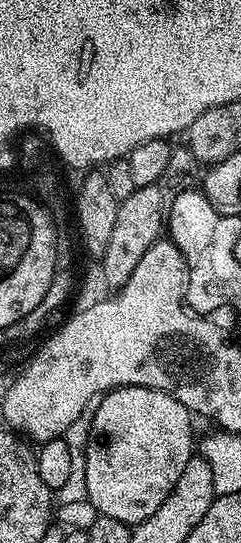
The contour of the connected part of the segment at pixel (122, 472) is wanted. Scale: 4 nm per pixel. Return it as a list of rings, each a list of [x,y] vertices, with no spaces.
[[[133,386],[132,388],[114,388],[111,392],[106,393],[106,395],[99,400],[99,409],[91,423],[89,443],[87,445],[87,461],[85,462],[87,500],[89,501],[89,504],[92,504],[92,506],[96,508],[94,511],[100,516],[117,518],[117,522],[125,522],[132,526],[139,524],[142,520],[149,519],[157,510],[157,506],[161,506],[161,502],[165,502],[165,498],[169,498],[169,494],[175,491],[177,478],[181,478],[181,470],[185,470],[185,466],[191,460],[193,455],[193,440],[191,444],[191,420],[193,421],[192,413],[187,411],[186,406],[181,402],[177,402],[177,398],[173,398],[169,393],[162,392],[161,390]]]

